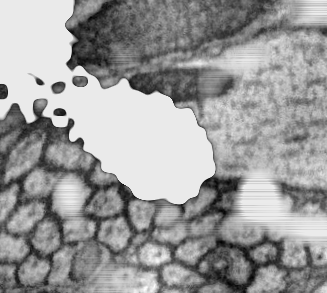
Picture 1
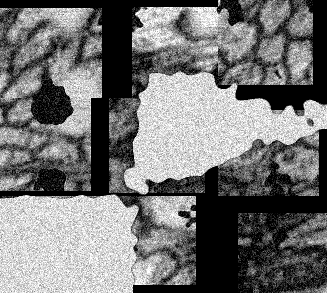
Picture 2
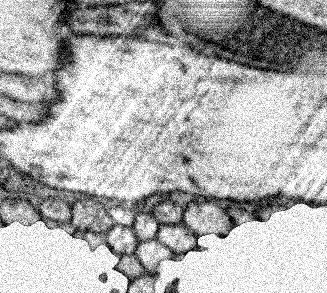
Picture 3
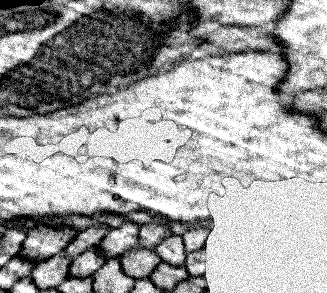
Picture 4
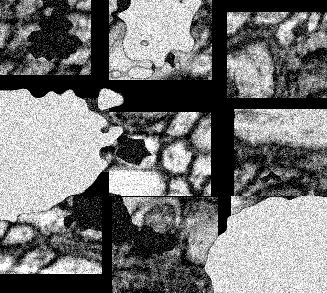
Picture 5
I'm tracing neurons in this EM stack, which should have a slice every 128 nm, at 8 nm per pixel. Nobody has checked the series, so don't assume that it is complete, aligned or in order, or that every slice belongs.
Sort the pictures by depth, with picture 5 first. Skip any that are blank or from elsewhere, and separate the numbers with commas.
5, 2, 1, 4, 3

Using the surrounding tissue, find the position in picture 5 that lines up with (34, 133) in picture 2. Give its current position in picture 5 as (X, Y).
(38, 225)

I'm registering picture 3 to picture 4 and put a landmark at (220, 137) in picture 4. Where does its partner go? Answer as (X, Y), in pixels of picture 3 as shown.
(84, 108)

